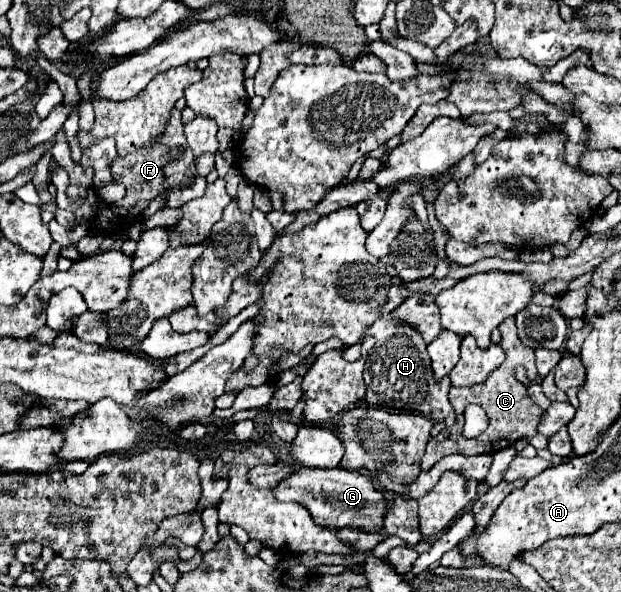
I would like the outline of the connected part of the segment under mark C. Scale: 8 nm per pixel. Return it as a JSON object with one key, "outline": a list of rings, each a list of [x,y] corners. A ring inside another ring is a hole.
{"outline":[[[509,317],[505,319],[501,325],[499,325],[499,331],[503,335],[501,339],[501,347],[505,351],[505,361],[501,363],[501,367],[487,379],[487,383],[481,383],[481,385],[473,385],[473,387],[451,387],[449,391],[449,401],[457,413],[457,423],[449,429],[443,429],[439,435],[431,437],[429,443],[427,443],[427,451],[421,459],[421,471],[429,471],[439,459],[451,455],[451,453],[463,453],[463,455],[481,455],[481,453],[493,453],[499,449],[499,441],[509,441],[513,439],[519,441],[519,439],[525,439],[525,437],[533,437],[537,435],[535,427],[539,425],[539,415],[543,415],[543,409],[539,409],[535,405],[533,399],[527,397],[527,387],[517,383],[515,381],[515,367],[517,365],[523,365],[527,369],[527,377],[529,381],[535,381],[537,379],[537,369],[535,369],[535,355],[533,355],[533,349],[523,345],[519,335],[517,335],[517,327],[515,327],[515,317]],[[469,403],[475,403],[475,405],[481,405],[489,417],[489,427],[475,439],[465,439],[461,435],[461,429],[463,429],[463,409],[469,405]]]}

